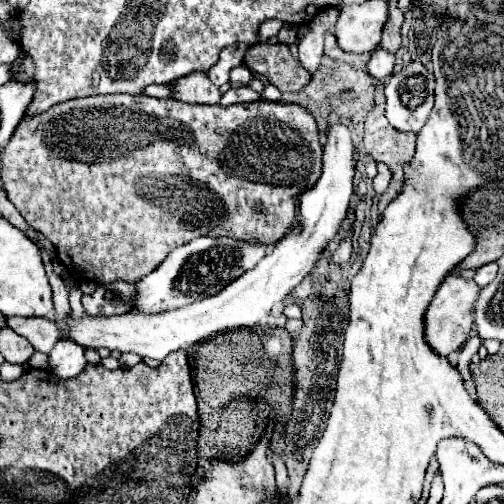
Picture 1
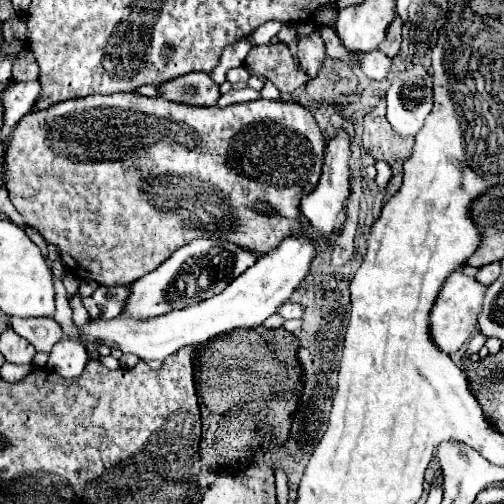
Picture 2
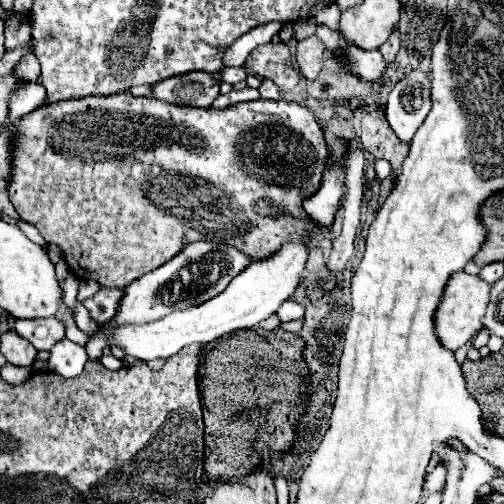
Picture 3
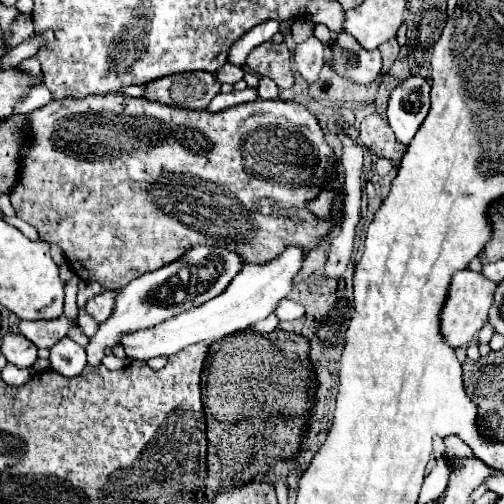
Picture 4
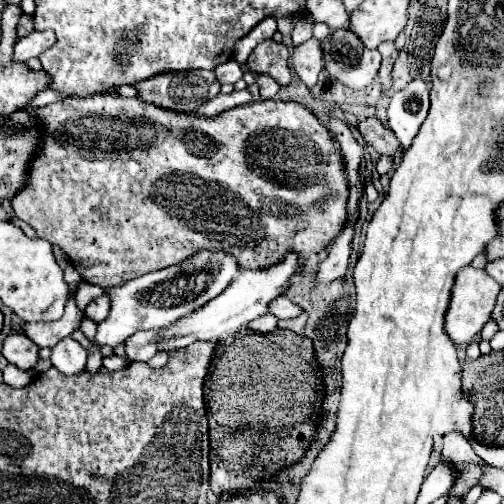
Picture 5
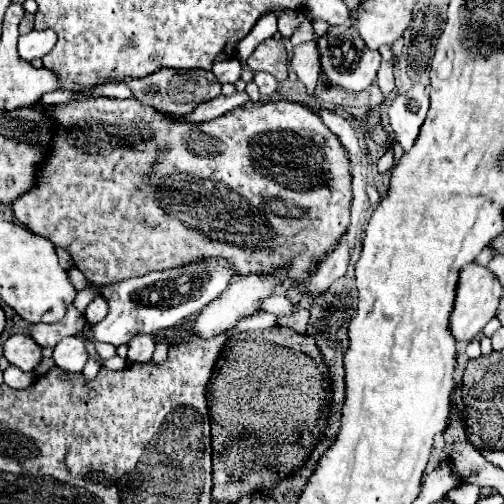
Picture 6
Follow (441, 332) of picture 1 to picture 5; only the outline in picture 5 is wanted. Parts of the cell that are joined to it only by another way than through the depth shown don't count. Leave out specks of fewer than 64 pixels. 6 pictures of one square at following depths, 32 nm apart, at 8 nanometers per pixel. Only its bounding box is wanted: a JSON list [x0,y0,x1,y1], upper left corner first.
[444,266,500,346]

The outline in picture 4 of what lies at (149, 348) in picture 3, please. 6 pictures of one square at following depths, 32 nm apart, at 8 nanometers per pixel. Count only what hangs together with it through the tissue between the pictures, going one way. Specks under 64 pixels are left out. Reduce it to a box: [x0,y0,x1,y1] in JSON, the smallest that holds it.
[118,246,306,360]

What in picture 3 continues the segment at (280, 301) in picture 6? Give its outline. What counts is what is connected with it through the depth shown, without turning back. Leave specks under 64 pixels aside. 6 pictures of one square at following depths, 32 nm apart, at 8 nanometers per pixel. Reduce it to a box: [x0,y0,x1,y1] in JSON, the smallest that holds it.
[276,300,304,322]

